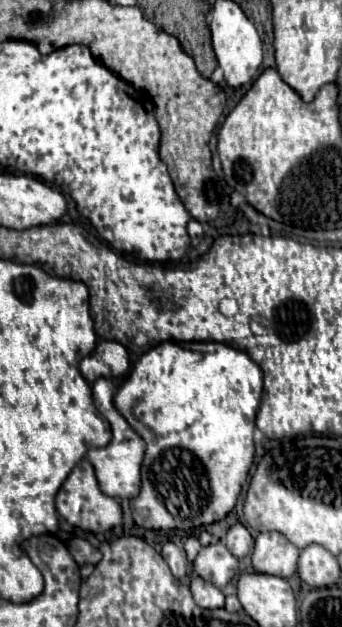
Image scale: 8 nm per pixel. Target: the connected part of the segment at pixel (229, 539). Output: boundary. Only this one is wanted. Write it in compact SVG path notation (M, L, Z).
M238 522L228 530L228 534L224 538L224 544L236 558L244 558L244 556L250 554L252 546L254 546L254 538L252 538L250 530L244 524Z

